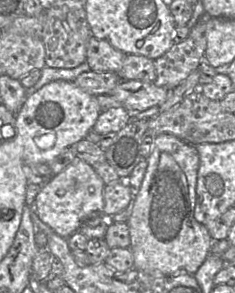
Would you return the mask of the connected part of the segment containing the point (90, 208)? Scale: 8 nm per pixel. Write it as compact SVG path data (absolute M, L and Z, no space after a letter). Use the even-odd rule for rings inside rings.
M75 158L62 172L54 175L42 185L33 206L39 219L56 234L68 238L84 227L95 227L106 221L104 214L105 184L94 168L87 162Z

